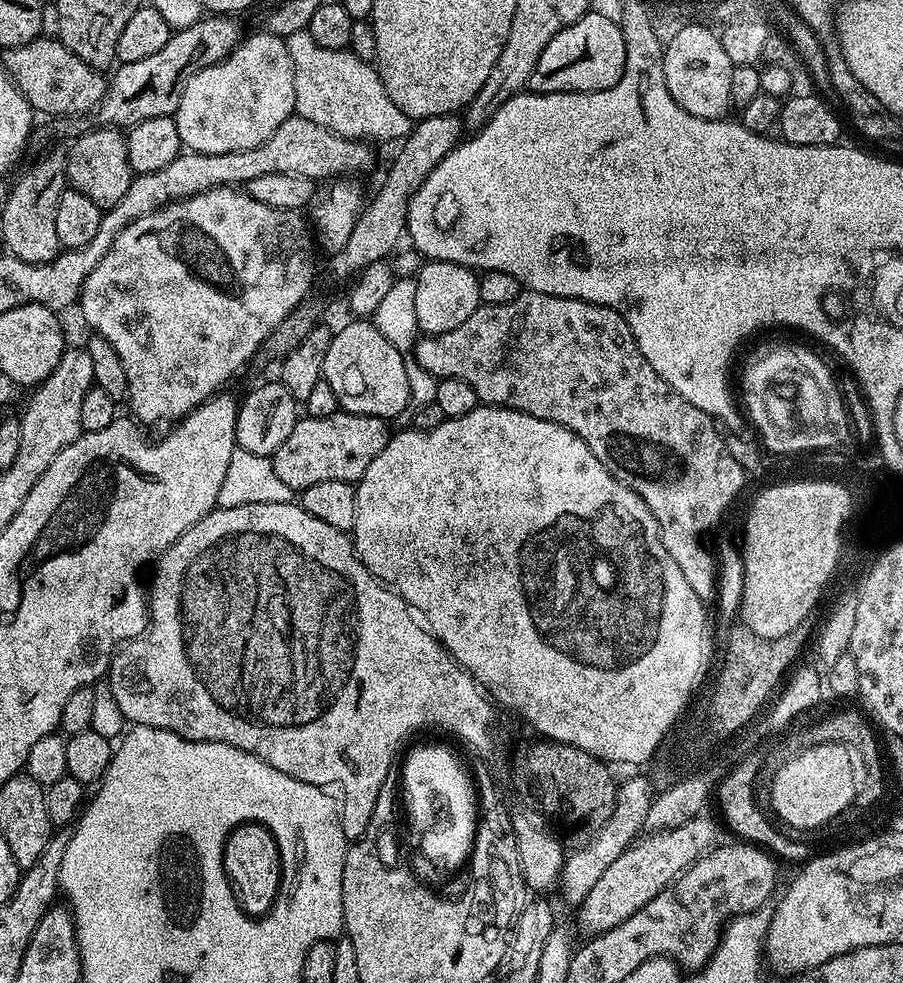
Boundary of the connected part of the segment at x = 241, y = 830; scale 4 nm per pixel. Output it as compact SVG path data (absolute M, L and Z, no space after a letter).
M256 821L239 823L230 828L230 831L224 833L221 839L224 850L222 852L223 873L227 875L226 887L228 887L228 896L233 897L233 903L237 904L238 910L247 915L249 921L255 924L267 924L254 914L264 912L270 904L279 906L281 902L281 892L284 892L285 868L283 851L279 849L279 836L276 836L274 830L270 830L265 824L259 824Z

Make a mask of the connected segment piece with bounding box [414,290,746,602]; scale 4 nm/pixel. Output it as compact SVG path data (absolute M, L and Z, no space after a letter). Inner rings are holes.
M524 290L521 291L518 298L514 298L514 302L481 304L478 310L474 310L474 314L470 314L470 318L466 318L466 322L462 322L462 326L458 326L446 334L441 336L421 335L416 341L414 362L422 370L426 370L430 375L441 380L453 376L454 378L462 378L462 382L470 382L477 401L481 405L517 408L520 412L530 414L534 418L554 422L558 426L578 434L578 438L582 438L582 442L586 442L586 446L590 446L594 458L598 458L598 462L602 462L602 466L606 466L606 470L610 470L612 477L619 484L626 485L635 496L642 497L646 502L650 514L654 514L654 518L660 527L662 546L666 546L670 558L674 558L674 562L678 562L678 570L682 570L682 578L686 578L690 590L694 590L694 594L698 594L698 598L705 602L711 601L712 595L713 597L717 595L718 560L713 549L711 547L708 549L704 545L704 535L723 518L724 511L735 502L736 495L744 488L746 473L742 466L738 466L738 462L734 462L725 437L723 435L720 437L721 429L718 427L717 421L702 410L698 410L698 406L686 402L686 398L682 398L682 394L675 392L656 373L654 366L650 366L650 362L646 362L646 358L642 358L642 350L638 350L638 342L634 342L634 334L630 334L630 326L624 321L623 312L615 312L612 308L607 308L601 304L591 304L585 300L575 300L569 296L551 296L550 294Z

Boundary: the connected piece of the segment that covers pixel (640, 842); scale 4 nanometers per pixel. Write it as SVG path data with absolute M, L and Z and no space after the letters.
M708 814L695 816L677 828L662 828L641 835L639 839L614 862L598 878L598 883L586 894L584 901L575 909L576 920L585 933L585 937L600 936L604 932L614 930L630 914L634 914L650 902L650 898L658 895L672 881L677 880L698 857L704 855L717 843L716 824Z

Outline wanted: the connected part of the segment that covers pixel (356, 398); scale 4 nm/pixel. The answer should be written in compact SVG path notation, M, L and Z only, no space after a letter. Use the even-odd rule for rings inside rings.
M352 318L349 321L341 332L337 331L333 335L330 350L326 350L322 378L330 382L334 398L338 398L343 411L353 412L355 416L381 416L391 421L392 416L400 416L404 411L407 413L412 399L410 378L406 378L409 361L405 353L386 342L375 323L364 318Z

